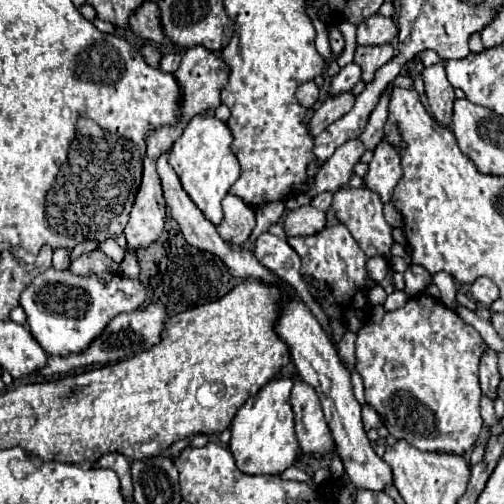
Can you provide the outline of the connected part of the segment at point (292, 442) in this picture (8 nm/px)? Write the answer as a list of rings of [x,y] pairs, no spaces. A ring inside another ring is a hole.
[[[294,377],[272,379],[244,405],[240,405],[232,421],[230,451],[236,467],[248,475],[276,475],[290,467],[298,455],[298,441],[294,433],[294,411],[290,405],[290,391]]]

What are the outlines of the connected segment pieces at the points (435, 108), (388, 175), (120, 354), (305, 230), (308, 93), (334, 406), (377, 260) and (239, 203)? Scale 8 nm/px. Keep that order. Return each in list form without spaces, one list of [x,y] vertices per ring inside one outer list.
[[[432,65],[422,71],[422,79],[426,85],[426,97],[428,97],[428,107],[434,115],[434,119],[450,127],[452,121],[452,103],[454,103],[454,87],[446,79],[446,71],[442,65]]]
[[[386,139],[374,149],[374,159],[370,161],[370,169],[364,177],[366,187],[372,191],[378,191],[382,201],[386,203],[392,199],[392,191],[396,183],[402,177],[402,167],[400,167],[400,149],[404,149],[406,143],[394,145]]]
[[[150,303],[146,309],[138,309],[134,313],[120,313],[118,317],[114,317],[108,327],[104,329],[104,333],[82,353],[78,355],[68,355],[68,357],[56,357],[56,355],[48,355],[48,365],[42,367],[38,373],[40,375],[54,375],[54,373],[66,373],[74,367],[84,367],[84,365],[92,365],[92,363],[114,363],[120,361],[128,355],[134,355],[136,351],[144,351],[150,349],[154,345],[160,343],[160,335],[164,331],[164,319],[166,319],[166,307],[162,303]]]
[[[304,205],[300,209],[286,213],[284,227],[286,227],[286,235],[304,235],[304,237],[316,235],[326,227],[324,211],[320,211],[312,205]]]
[[[308,81],[304,85],[300,85],[300,89],[296,91],[296,97],[298,97],[298,103],[302,103],[304,107],[312,107],[316,101],[318,101],[318,87],[314,81]]]
[[[286,287],[286,299],[282,301],[282,315],[276,323],[276,333],[288,343],[292,363],[298,369],[298,375],[316,389],[326,423],[332,431],[332,437],[336,441],[336,453],[344,461],[346,475],[354,483],[356,489],[370,489],[370,491],[384,491],[394,483],[392,479],[392,469],[390,465],[376,455],[370,439],[366,437],[366,429],[362,425],[362,405],[356,401],[352,383],[350,383],[350,373],[348,369],[340,363],[340,357],[328,339],[326,331],[322,325],[314,319],[314,315],[308,311],[308,307],[302,303],[302,299],[294,293],[292,287]]]
[[[372,257],[372,259],[368,261],[366,271],[368,271],[368,277],[370,277],[374,283],[380,283],[380,281],[384,281],[384,277],[386,277],[386,273],[388,273],[388,263],[386,263],[386,259],[382,259],[382,257]]]
[[[226,195],[222,201],[222,207],[224,207],[224,221],[218,225],[220,237],[226,243],[242,245],[250,237],[256,225],[254,209],[234,195]]]

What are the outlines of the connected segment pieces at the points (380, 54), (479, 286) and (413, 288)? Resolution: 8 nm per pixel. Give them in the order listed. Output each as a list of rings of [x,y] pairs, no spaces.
[[[390,43],[388,45],[372,45],[372,47],[358,45],[354,63],[358,63],[362,67],[362,81],[370,83],[370,79],[374,79],[374,73],[378,71],[378,67],[382,67],[386,61],[390,61],[392,55],[394,55],[394,47]]]
[[[478,277],[478,279],[472,283],[470,293],[472,293],[472,297],[474,297],[480,305],[484,305],[484,307],[488,307],[492,301],[498,299],[498,287],[496,287],[496,283],[494,283],[492,279],[488,279],[488,277]]]
[[[412,263],[404,271],[404,279],[406,279],[406,295],[414,297],[414,295],[418,295],[418,293],[422,293],[426,289],[426,285],[432,281],[432,275],[422,265]]]

